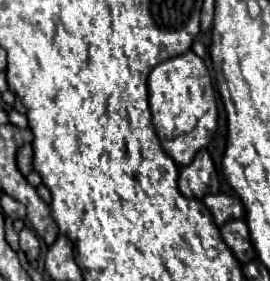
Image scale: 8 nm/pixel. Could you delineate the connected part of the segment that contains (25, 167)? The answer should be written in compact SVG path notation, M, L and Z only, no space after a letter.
M24 144L22 148L18 148L16 160L18 160L18 170L24 176L28 176L32 172L32 148L30 148L30 144Z

